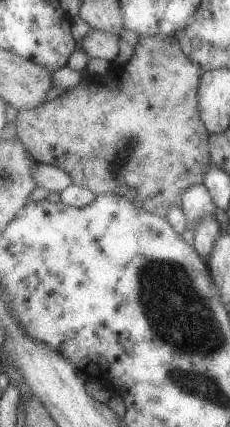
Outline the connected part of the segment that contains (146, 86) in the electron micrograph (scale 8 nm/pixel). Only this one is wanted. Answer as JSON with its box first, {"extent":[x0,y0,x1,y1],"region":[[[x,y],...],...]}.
{"extent":[17,35,213,217],"region":[[[168,35],[143,36],[141,43],[137,46],[133,59],[128,64],[112,64],[111,70],[105,76],[91,75],[84,71],[84,80],[77,88],[69,88],[62,96],[54,100],[46,101],[42,106],[33,109],[19,111],[17,118],[18,136],[25,142],[28,150],[38,163],[47,163],[66,169],[73,177],[74,183],[91,188],[98,196],[119,194],[127,196],[139,207],[143,206],[147,211],[163,217],[168,217],[173,206],[184,205],[184,197],[187,190],[193,186],[206,183],[206,171],[209,164],[213,162],[210,144],[210,129],[202,116],[202,105],[200,103],[200,90],[202,79],[205,74],[203,66],[187,55],[180,39]]]}

